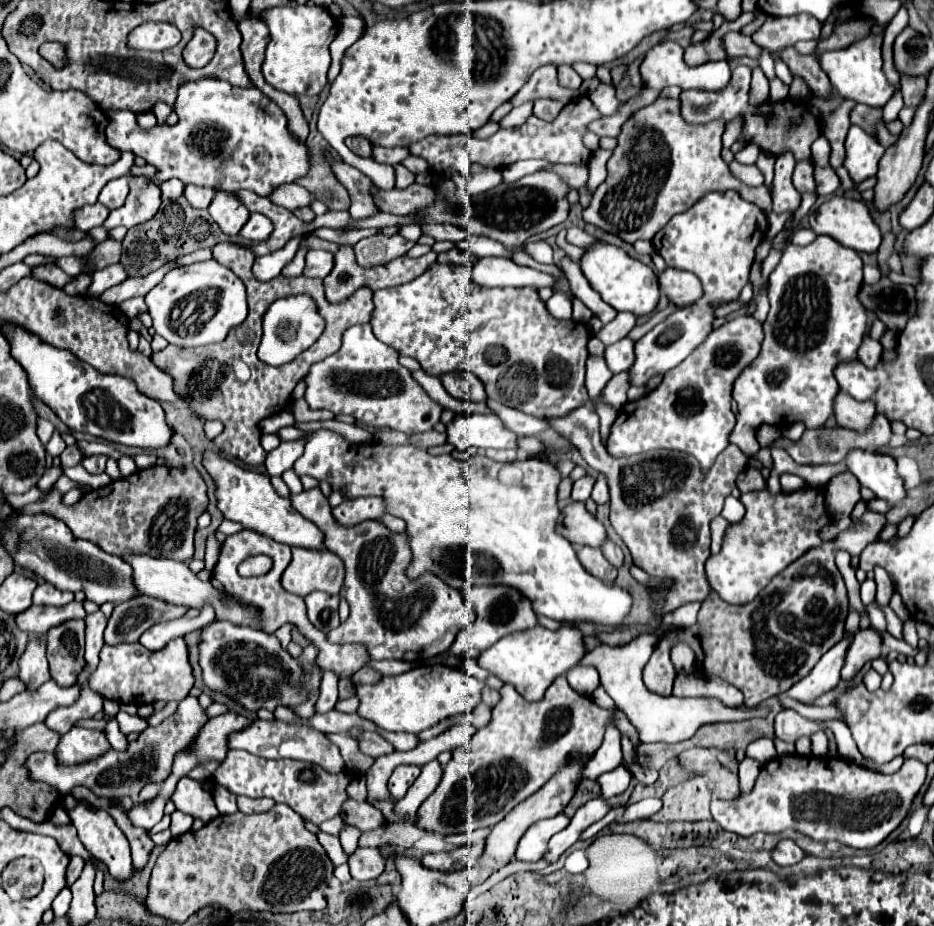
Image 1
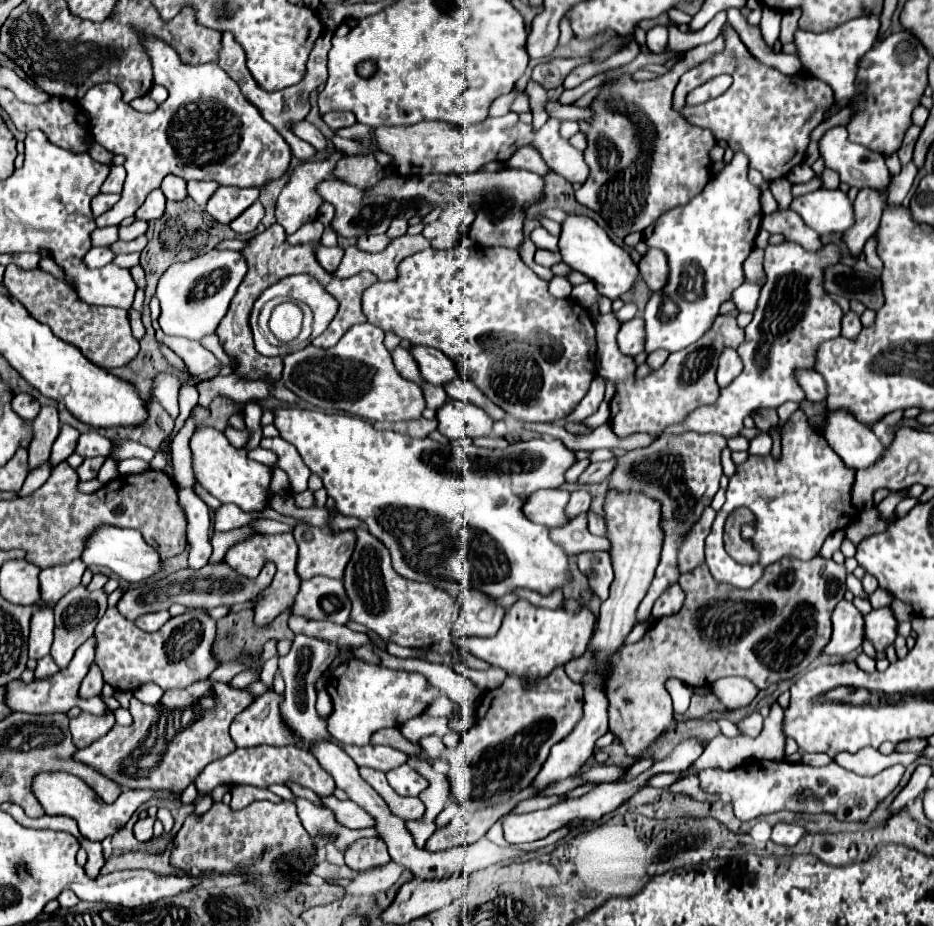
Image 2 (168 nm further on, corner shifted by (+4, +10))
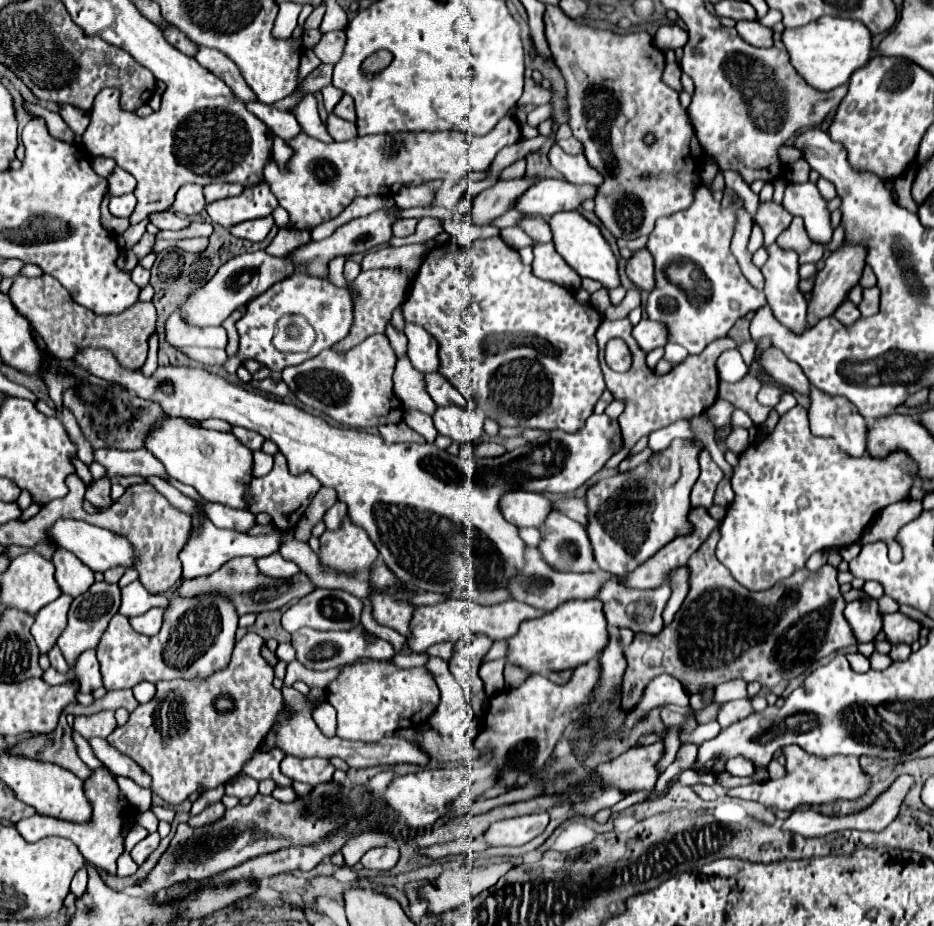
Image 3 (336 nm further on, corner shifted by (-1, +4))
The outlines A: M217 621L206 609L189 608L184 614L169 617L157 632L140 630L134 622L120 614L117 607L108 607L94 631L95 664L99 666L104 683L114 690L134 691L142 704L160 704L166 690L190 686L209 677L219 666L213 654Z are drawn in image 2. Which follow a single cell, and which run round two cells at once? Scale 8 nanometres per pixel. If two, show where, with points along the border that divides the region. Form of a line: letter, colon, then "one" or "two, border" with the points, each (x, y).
A: two, border (133, 690), (146, 681), (154, 681), (163, 691)

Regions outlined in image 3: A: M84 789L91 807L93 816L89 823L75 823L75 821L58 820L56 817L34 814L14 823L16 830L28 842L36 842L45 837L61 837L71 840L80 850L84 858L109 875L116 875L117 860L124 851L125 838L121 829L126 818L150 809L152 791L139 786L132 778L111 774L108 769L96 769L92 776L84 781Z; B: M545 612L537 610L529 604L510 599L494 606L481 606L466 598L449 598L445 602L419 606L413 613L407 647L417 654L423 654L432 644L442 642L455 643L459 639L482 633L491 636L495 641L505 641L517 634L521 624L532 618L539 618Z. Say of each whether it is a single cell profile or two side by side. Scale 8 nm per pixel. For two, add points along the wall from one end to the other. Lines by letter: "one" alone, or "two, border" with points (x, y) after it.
A: two, border (111, 774), (117, 788), (134, 813)
B: one

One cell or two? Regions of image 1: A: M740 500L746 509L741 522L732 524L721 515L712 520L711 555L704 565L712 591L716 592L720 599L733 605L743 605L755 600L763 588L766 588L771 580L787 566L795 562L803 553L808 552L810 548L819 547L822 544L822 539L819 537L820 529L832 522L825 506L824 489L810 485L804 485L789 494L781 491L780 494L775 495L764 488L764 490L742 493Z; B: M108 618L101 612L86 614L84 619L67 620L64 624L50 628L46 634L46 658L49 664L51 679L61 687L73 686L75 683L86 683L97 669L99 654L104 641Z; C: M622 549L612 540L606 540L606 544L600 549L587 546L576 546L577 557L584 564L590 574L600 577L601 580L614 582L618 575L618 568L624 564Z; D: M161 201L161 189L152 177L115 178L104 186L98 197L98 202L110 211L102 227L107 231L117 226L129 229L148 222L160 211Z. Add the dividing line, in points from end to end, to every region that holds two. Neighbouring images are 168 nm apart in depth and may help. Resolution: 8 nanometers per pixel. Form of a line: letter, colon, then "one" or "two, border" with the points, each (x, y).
A: two, border (732, 524), (726, 532), (718, 552), (711, 555)
B: two, border (84, 619), (83, 657), (86, 665), (85, 672), (77, 680), (78, 682)
C: two, border (600, 548), (602, 555), (616, 569)
D: two, border (128, 176), (129, 189), (124, 202), (118, 207), (109, 210)

